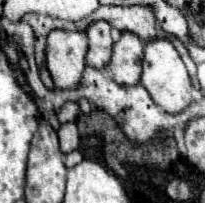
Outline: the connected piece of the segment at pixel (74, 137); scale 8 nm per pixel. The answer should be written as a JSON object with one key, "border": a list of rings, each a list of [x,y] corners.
{"border":[[[76,122],[62,124],[60,130],[58,130],[58,138],[60,138],[60,148],[62,148],[64,154],[76,150],[78,144],[80,144],[80,134],[78,134],[78,126],[76,126]]]}

